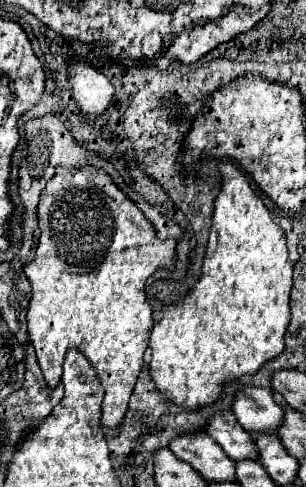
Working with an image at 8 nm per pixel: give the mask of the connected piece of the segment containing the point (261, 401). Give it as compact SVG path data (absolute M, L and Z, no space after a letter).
M242 386L234 400L234 414L240 426L252 434L276 434L284 420L284 408L280 408L270 388Z

